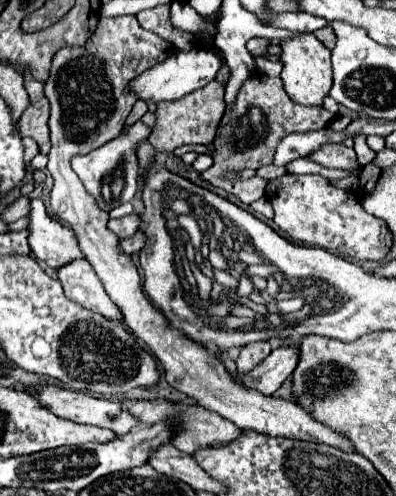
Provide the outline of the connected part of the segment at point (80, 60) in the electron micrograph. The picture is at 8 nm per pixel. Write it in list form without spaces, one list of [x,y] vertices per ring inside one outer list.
[[[118,16],[118,18],[100,18],[98,28],[92,38],[80,48],[60,50],[50,68],[50,78],[44,84],[44,94],[50,102],[50,140],[52,150],[48,154],[46,170],[54,178],[54,188],[50,192],[52,212],[70,228],[78,238],[78,246],[84,252],[84,258],[94,268],[96,276],[102,280],[104,290],[110,300],[120,308],[124,316],[124,326],[142,340],[156,360],[164,366],[166,382],[184,392],[196,404],[218,412],[226,420],[234,422],[238,428],[250,428],[270,436],[286,436],[300,440],[314,440],[336,446],[346,452],[354,452],[352,444],[344,438],[338,438],[322,422],[314,420],[306,410],[302,410],[292,400],[282,400],[274,396],[264,396],[258,390],[244,386],[240,380],[234,380],[224,368],[222,360],[208,354],[196,342],[188,342],[180,330],[168,330],[164,316],[150,304],[144,290],[140,288],[138,268],[132,264],[130,256],[124,256],[120,250],[118,238],[106,228],[108,212],[96,208],[90,194],[84,190],[80,178],[72,170],[70,160],[80,154],[88,154],[106,142],[114,140],[124,128],[124,120],[136,102],[136,94],[128,92],[128,84],[142,72],[164,62],[168,56],[176,54],[176,46],[160,38],[158,34],[144,30],[136,16]]]

